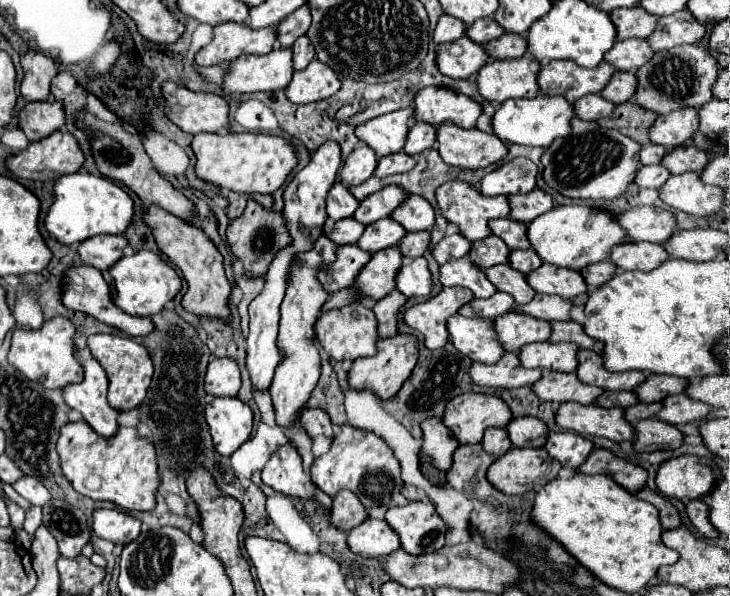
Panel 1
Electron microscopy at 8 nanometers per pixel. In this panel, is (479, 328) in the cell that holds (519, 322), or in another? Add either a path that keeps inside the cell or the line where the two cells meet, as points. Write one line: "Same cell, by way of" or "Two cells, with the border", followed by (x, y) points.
Two cells, with the border (493, 320), (495, 331), (497, 332), (499, 339), (503, 342), (503, 347), (508, 352)

